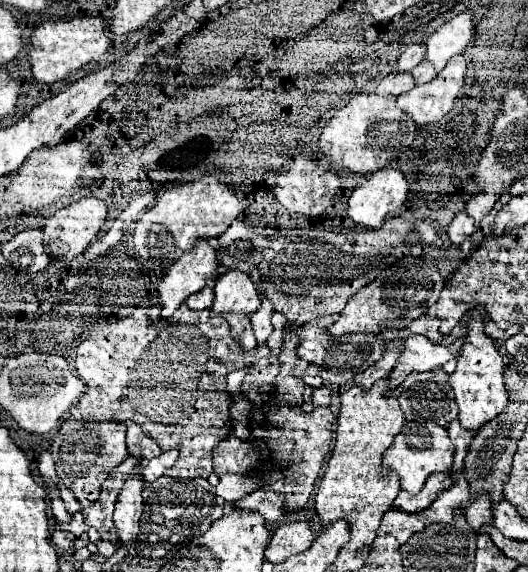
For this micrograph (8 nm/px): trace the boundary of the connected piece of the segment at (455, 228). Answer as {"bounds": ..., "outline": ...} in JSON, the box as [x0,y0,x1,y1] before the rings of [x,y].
{"bounds":[448,211,474,245],"outline":[[[464,211],[454,217],[454,221],[448,227],[448,237],[454,245],[460,245],[464,239],[468,239],[474,233],[474,219],[468,217]]]}

